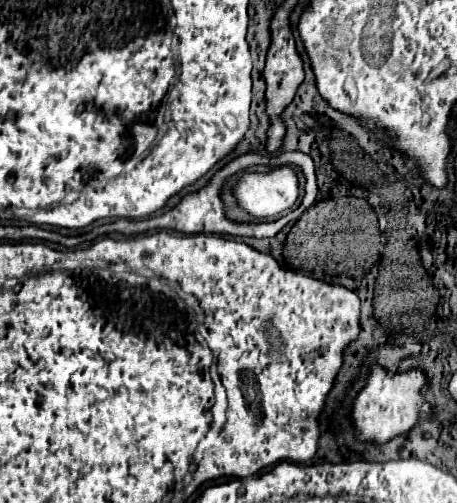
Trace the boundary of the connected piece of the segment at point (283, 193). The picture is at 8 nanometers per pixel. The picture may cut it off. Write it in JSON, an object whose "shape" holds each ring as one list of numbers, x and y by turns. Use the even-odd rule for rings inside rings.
{"shape":[[290,165,272,169,272,171,264,171,264,173,246,171,246,173,242,173,242,177,236,183,236,187,232,189,232,193,238,201,238,205,248,215,252,215,256,219,272,219,272,217,278,217,278,215,290,211,294,207,294,203,298,201,298,195,300,195,298,175]]}

